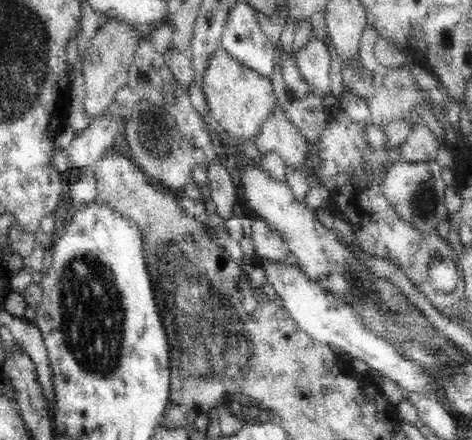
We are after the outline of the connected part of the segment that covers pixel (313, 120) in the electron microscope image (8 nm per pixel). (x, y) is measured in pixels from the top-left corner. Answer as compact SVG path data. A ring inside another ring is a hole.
M275 46L275 74L269 78L273 82L273 92L282 108L287 122L296 128L311 144L319 144L325 130L325 111L323 97L307 94L305 98L290 100L285 90L285 82L281 76L279 50Z

